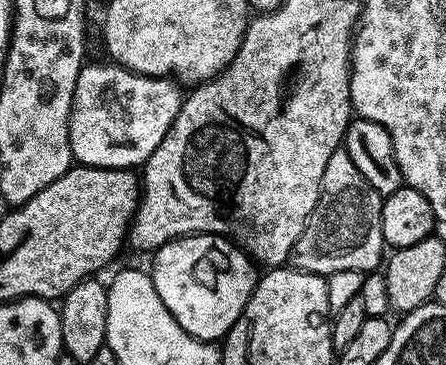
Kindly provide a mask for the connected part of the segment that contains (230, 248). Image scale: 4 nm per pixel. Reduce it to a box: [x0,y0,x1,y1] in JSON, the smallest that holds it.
[152,235,256,341]

